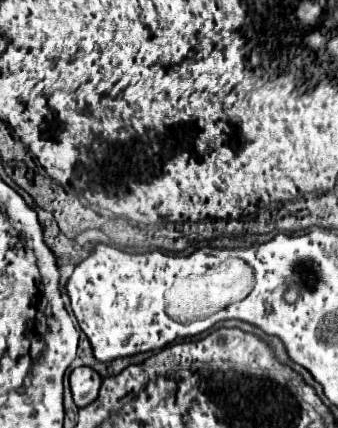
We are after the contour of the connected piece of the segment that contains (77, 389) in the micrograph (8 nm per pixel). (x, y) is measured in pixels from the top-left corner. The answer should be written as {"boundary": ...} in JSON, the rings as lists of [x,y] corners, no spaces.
{"boundary":[[[76,367],[70,373],[70,389],[72,389],[74,403],[78,407],[86,407],[88,403],[92,403],[98,397],[100,383],[102,377],[96,375],[92,367]]]}

